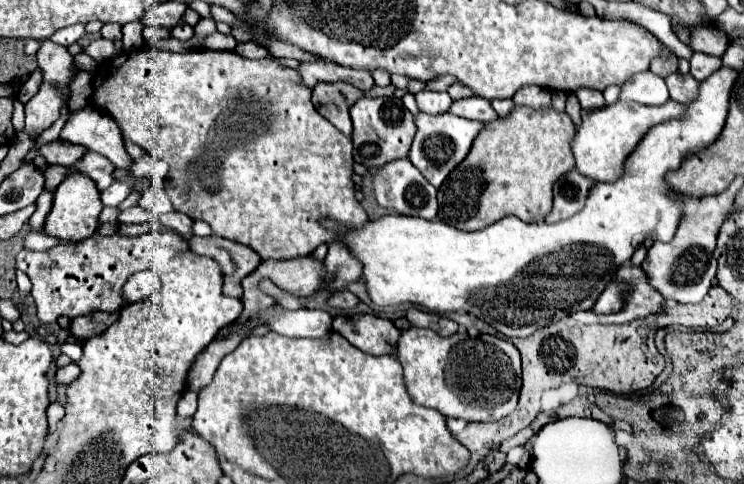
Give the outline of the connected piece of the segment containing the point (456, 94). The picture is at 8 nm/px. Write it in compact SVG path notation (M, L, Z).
M455 82L453 86L449 86L447 92L449 92L449 96L453 100L461 100L461 98L471 98L473 96L473 92L465 84L459 84L459 82Z

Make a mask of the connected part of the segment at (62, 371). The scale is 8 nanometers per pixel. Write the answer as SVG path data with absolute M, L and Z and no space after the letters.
M72 362L71 364L63 368L58 368L55 375L55 380L59 385L60 384L68 385L73 380L78 378L80 373L81 373L80 368L75 363Z

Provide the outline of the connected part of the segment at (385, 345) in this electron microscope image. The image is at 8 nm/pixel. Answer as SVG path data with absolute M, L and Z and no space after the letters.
M375 314L335 316L333 330L341 334L349 344L367 354L393 354L399 338L399 330L393 322Z

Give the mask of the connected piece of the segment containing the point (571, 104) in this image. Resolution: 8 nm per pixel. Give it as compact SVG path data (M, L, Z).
M573 92L567 96L567 108L565 108L565 112L579 126L579 122L581 122L581 106L579 106L579 100L577 100L577 96Z

